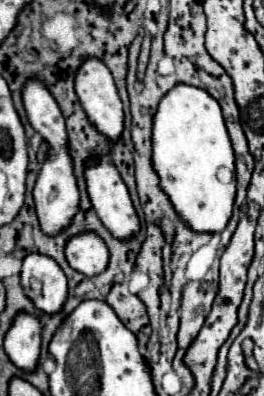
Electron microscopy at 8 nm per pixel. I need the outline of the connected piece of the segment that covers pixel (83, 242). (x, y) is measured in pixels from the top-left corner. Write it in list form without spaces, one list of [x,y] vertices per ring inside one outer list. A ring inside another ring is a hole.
[[[83,231],[67,241],[65,257],[75,271],[93,277],[105,271],[109,261],[109,251],[105,241],[95,231]]]

